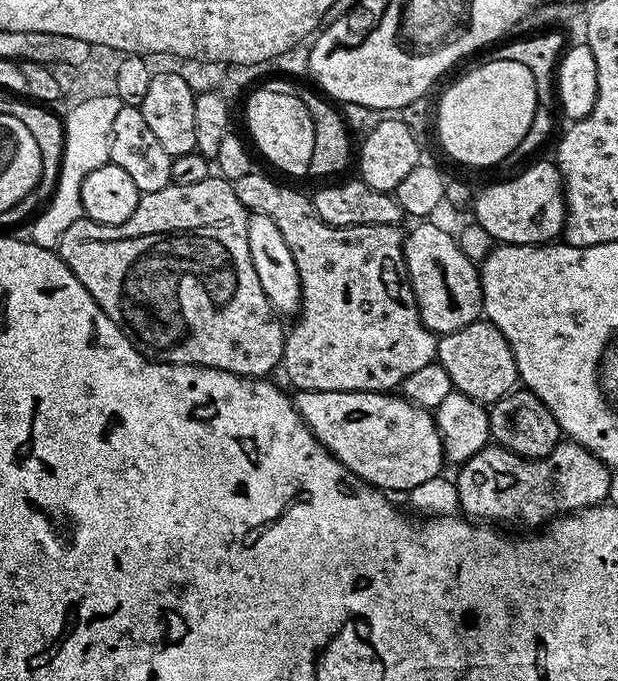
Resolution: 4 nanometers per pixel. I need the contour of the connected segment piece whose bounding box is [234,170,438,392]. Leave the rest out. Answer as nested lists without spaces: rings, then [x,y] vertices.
[[[253,170],[238,178],[234,184],[238,194],[238,202],[248,209],[249,213],[265,215],[278,226],[286,245],[290,248],[290,254],[294,254],[294,266],[298,266],[298,278],[300,279],[300,311],[297,322],[293,328],[287,329],[284,338],[284,358],[282,372],[288,375],[288,380],[293,384],[293,389],[302,392],[321,392],[322,390],[338,390],[339,392],[392,392],[399,389],[400,384],[419,370],[422,366],[433,363],[436,360],[437,333],[431,332],[422,322],[420,311],[414,298],[412,283],[408,281],[408,267],[404,261],[404,237],[403,231],[395,224],[390,225],[352,225],[345,228],[335,228],[328,225],[322,218],[316,216],[310,207],[309,197],[303,196],[296,188],[287,188],[276,180],[271,180],[264,172]]]

